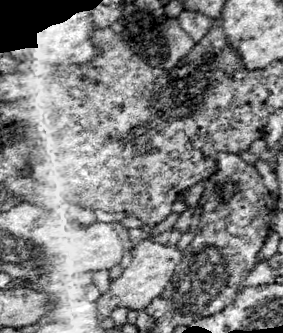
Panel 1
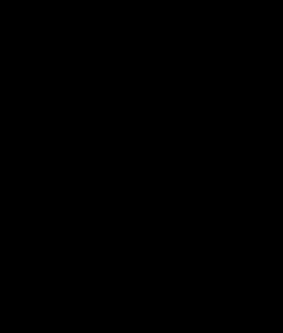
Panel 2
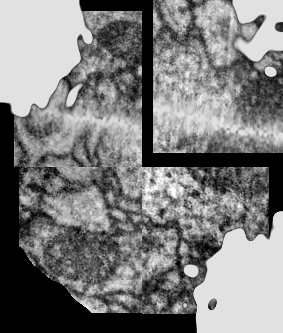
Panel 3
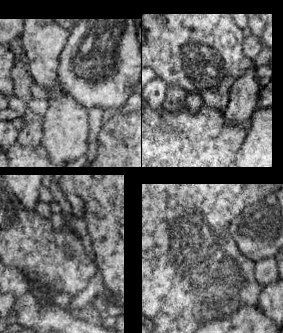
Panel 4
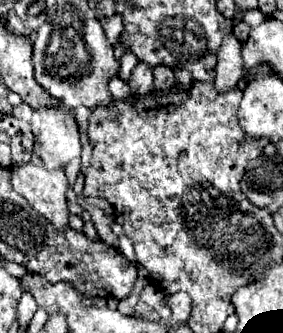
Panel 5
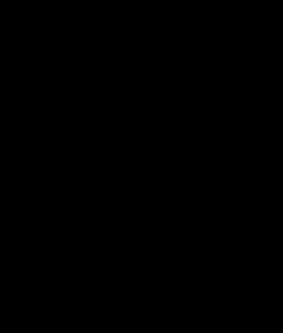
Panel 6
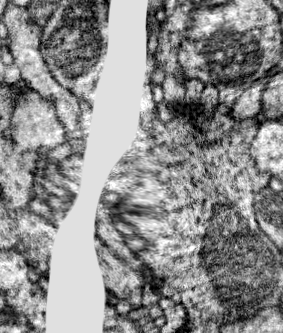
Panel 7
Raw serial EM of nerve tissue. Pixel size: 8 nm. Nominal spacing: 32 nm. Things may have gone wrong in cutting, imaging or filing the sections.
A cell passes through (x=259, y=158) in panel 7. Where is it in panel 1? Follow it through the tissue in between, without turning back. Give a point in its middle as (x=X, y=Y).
(x=63, y=37)

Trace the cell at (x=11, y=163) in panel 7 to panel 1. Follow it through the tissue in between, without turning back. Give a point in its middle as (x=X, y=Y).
(x=152, y=265)

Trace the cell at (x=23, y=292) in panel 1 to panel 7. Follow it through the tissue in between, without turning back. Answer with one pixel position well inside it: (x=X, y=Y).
(x=24, y=40)

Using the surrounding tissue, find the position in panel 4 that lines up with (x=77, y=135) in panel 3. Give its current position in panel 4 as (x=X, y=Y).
(x=103, y=97)

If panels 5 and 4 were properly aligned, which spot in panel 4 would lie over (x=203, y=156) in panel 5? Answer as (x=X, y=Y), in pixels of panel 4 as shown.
(x=204, y=189)

